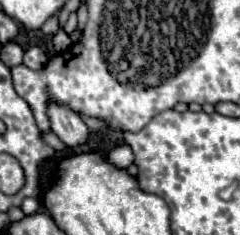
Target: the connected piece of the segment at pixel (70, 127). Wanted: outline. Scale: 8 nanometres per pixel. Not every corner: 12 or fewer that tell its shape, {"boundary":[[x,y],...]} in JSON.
{"boundary":[[51,104],[53,132],[67,148],[91,144],[89,128],[69,108]]}

